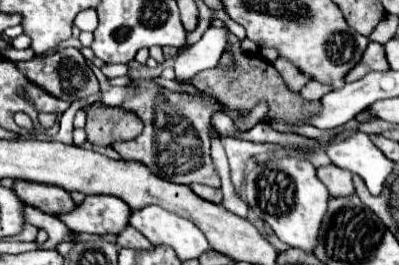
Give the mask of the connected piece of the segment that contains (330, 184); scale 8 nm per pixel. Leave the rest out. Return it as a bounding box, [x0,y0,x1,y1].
[317,164,355,198]

